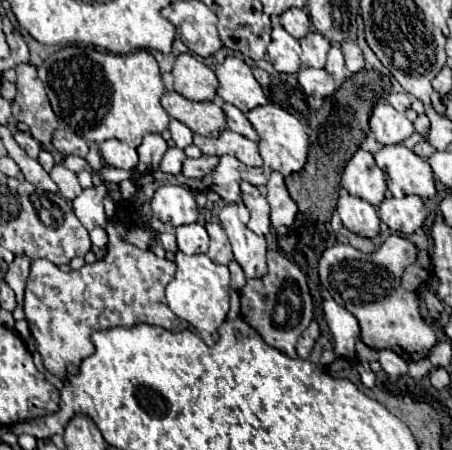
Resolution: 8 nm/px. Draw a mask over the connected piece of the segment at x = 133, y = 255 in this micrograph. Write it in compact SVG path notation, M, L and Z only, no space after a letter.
M116 221L108 223L106 233L110 239L108 253L92 265L64 273L48 259L36 259L30 267L30 277L24 289L24 315L44 367L62 381L66 381L68 375L78 373L80 363L94 353L94 347L90 345L90 335L94 331L136 327L142 323L172 333L190 329L184 319L168 309L164 297L164 289L172 281L176 265L168 259L158 259L148 249L142 251L124 241L126 227Z

